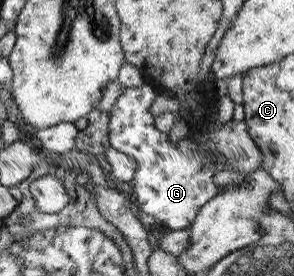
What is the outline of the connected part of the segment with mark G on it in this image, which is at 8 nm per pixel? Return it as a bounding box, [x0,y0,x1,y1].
[107,82,224,231]

